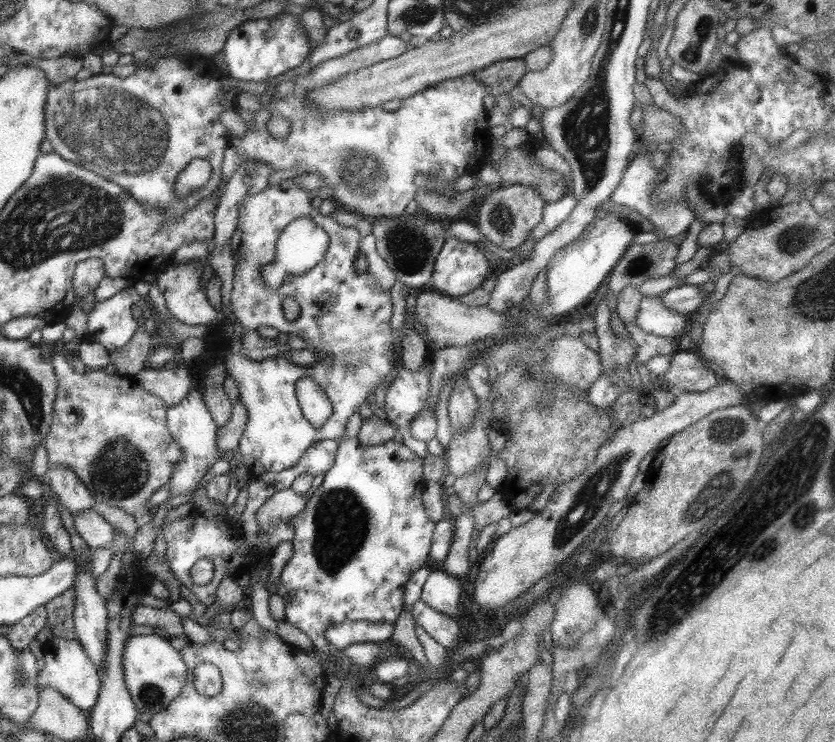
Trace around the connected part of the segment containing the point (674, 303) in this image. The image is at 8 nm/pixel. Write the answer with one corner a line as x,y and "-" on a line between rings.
680,285
661,295
661,303
666,308
682,316
694,314
710,294
702,290
701,285

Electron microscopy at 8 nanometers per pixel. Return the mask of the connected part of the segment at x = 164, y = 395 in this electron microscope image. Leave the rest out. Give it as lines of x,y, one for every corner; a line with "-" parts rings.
187,365
167,366
163,369
147,368
134,377
146,392
163,400
167,407
178,404
188,394
194,382
193,372

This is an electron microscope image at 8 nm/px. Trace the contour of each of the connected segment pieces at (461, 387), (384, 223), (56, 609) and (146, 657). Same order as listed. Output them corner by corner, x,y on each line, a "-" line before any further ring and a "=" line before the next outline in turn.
464,371
454,375
452,379
453,389
448,401
449,419
453,432
461,432
475,421
479,408
478,397
470,389
=
423,213
414,215
402,214
394,219
372,220
372,234
376,237
378,254
390,265
395,272
397,280
403,282
410,291
412,288
420,288
429,282
433,273
433,264
439,251
444,246
446,238
446,223
433,221
=
66,590
63,594
50,600
45,606
47,627
53,637
65,640
76,639
73,626
74,590
=
158,634
131,636
126,640
122,670
128,693
138,714
148,714
148,718
166,710
168,704
180,696
188,678
187,666
181,652
171,646
169,638
162,638

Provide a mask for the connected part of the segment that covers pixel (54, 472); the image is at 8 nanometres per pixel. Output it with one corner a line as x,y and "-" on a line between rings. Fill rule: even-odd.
57,466
50,468
48,474
50,474
50,490
59,498
61,505
68,508
73,517
83,510
92,509
96,504
97,500
72,469

